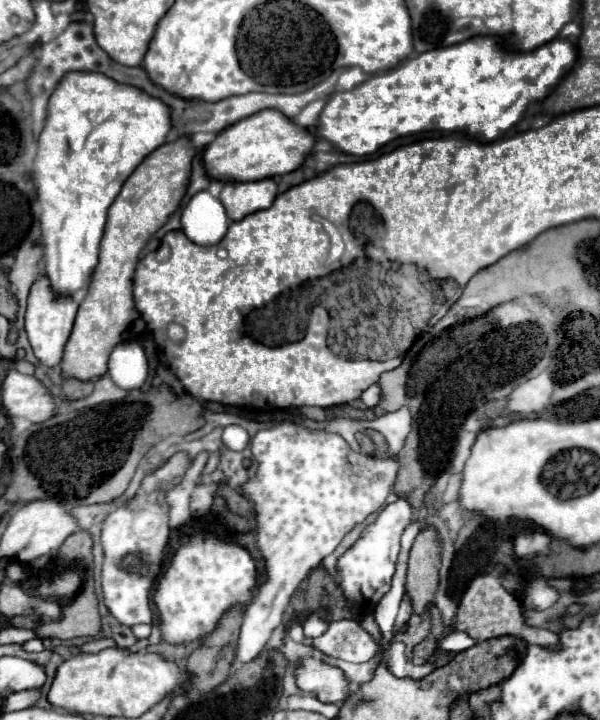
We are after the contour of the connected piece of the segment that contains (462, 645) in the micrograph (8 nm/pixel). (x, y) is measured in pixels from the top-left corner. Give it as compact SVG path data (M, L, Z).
M455 632L455 634L445 634L443 638L437 640L437 648L447 650L447 652L463 652L475 644L473 638L469 638L465 632Z

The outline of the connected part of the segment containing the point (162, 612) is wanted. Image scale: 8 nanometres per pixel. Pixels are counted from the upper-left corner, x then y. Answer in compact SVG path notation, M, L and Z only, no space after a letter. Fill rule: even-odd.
M193 530L189 538L183 538L183 544L171 556L163 576L157 582L155 606L161 618L161 636L169 644L199 640L215 628L221 614L233 604L249 606L253 602L255 580L255 562L245 548L235 544L231 538Z

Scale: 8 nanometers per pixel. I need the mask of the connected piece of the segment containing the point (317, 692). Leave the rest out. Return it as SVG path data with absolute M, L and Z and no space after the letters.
M301 658L293 676L301 692L313 694L325 704L343 704L353 692L353 686L341 668L317 658Z

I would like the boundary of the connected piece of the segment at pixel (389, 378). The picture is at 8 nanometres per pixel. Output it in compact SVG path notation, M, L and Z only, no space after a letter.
M405 358L399 368L389 370L381 376L379 384L383 388L383 394L381 394L381 402L377 404L379 412L375 412L375 416L385 414L385 412L395 412L401 406L405 406L409 368L411 368L411 358Z

